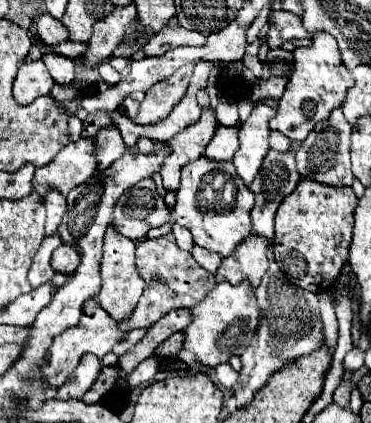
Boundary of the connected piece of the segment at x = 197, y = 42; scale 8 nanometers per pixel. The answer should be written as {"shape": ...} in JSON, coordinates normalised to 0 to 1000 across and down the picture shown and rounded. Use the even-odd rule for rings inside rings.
{"shape":[[[445,64],[434,69],[407,97],[396,97],[380,116],[396,130],[434,130],[450,116],[466,111],[488,111],[488,106],[509,106],[509,111],[547,111],[553,106],[553,87],[528,73],[504,73],[493,64]]]}

